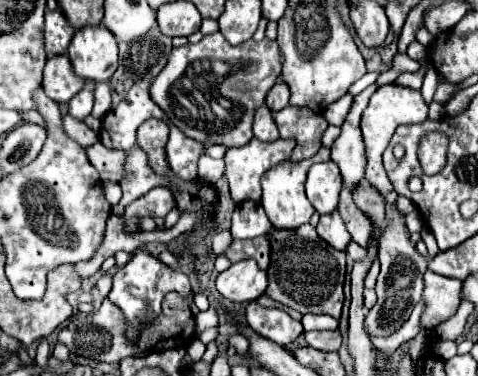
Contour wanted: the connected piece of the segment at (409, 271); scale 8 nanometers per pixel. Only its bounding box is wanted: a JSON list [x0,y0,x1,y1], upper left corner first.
[364,208,428,336]

